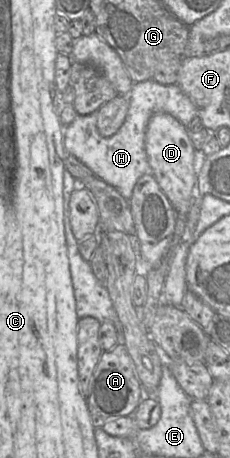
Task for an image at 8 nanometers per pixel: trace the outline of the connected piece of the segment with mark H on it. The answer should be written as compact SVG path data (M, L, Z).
M150 79L134 83L128 96L130 104L127 116L113 136L105 138L98 132L97 111L87 115L77 114L73 122L64 127L63 145L67 153L90 168L94 175L115 187L125 199L130 200L137 180L151 173L145 150L145 134L151 117L157 113L168 113L187 127L197 113L190 98L177 84L163 85Z

